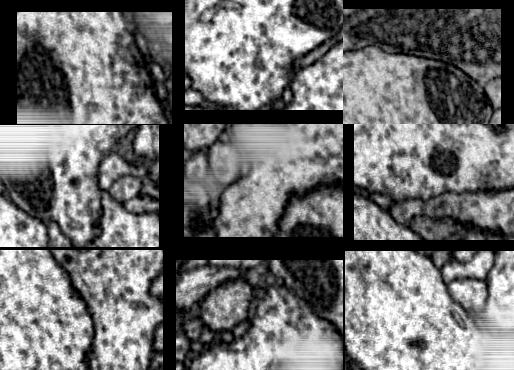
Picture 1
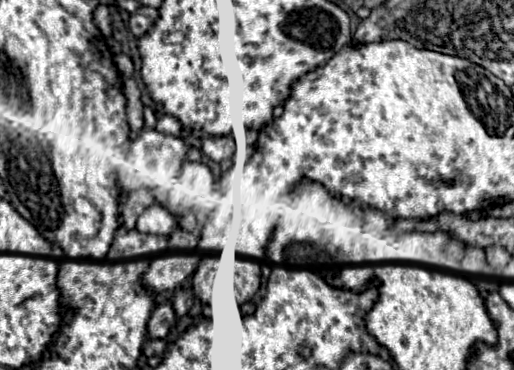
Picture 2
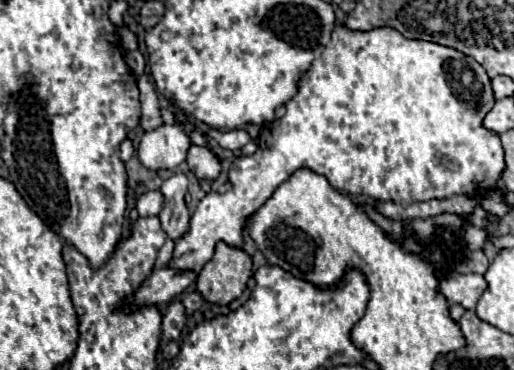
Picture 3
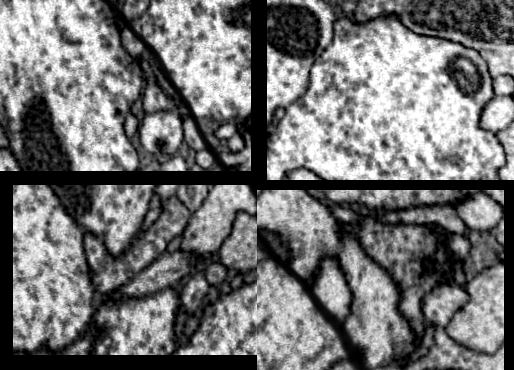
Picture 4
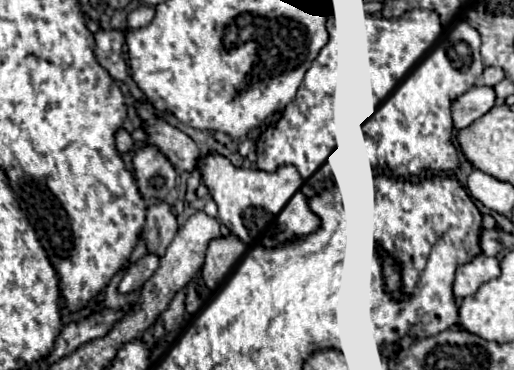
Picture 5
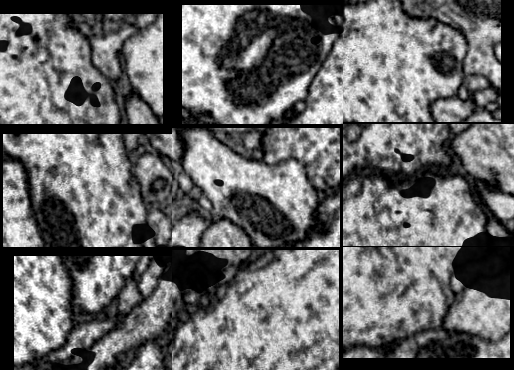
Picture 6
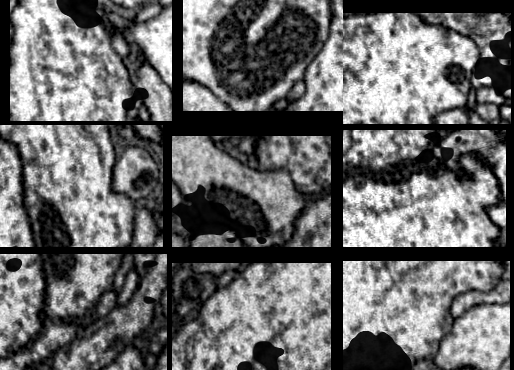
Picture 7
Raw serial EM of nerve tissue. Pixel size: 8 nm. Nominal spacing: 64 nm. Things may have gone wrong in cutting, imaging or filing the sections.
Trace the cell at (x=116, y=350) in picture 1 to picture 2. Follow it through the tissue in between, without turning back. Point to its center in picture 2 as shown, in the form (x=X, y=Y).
(x=104, y=313)

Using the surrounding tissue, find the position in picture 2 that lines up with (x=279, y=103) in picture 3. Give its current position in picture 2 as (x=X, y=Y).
(x=280, y=105)

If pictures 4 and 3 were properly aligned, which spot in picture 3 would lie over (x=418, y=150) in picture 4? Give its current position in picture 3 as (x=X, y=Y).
(x=417, y=149)

